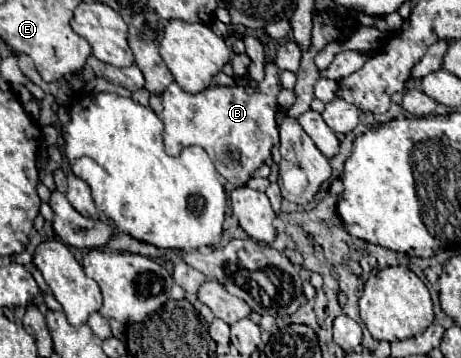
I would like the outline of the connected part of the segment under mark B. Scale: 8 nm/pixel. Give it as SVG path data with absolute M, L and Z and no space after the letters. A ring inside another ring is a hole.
M268 61L264 65L264 81L258 87L244 85L214 86L200 93L186 93L178 83L172 83L162 93L164 111L160 115L164 123L164 147L168 155L178 155L184 147L202 147L216 165L216 171L234 183L246 185L250 175L270 157L274 141L278 137L276 97L282 89L280 69Z

